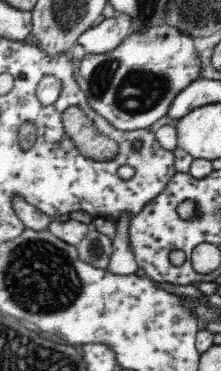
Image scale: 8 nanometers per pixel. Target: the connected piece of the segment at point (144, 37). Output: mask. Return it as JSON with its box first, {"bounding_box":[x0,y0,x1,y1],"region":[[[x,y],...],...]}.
{"bounding_box":[77,23,200,129],"region":[[[166,23],[147,32],[132,32],[116,49],[107,54],[85,53],[79,59],[77,84],[92,109],[116,129],[146,129],[166,115],[179,91],[200,77],[200,60],[194,41]]]}

